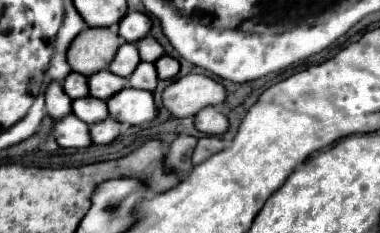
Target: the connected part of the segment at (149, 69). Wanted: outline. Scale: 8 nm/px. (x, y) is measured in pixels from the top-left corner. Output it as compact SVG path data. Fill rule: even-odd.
M140 63L136 67L136 71L130 75L128 85L134 89L146 89L146 91L154 91L158 85L158 73L156 67L152 63Z

